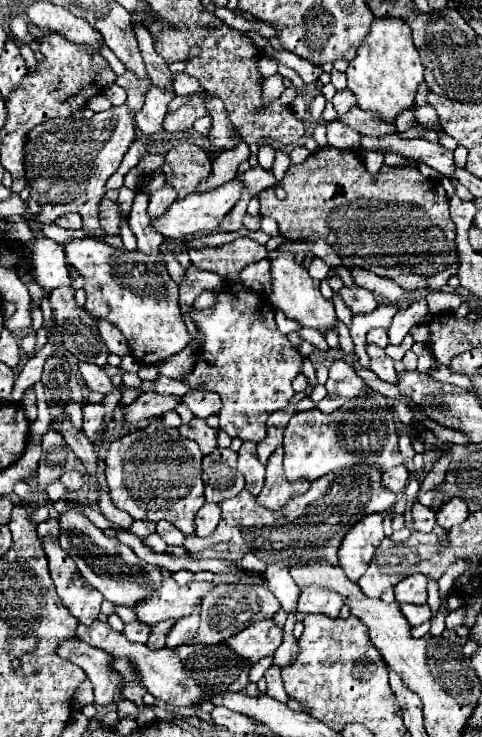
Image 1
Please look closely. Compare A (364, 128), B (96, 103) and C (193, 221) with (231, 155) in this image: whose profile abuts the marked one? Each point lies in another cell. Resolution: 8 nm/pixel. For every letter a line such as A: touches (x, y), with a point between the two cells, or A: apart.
A: apart
B: apart
C: touches (217, 186)

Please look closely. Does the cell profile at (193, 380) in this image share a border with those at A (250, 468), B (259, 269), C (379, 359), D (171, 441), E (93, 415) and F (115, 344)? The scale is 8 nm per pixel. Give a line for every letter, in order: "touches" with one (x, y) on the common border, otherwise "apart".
A: touches (250, 440)
B: touches (246, 287)
C: apart
D: apart
E: apart
F: apart

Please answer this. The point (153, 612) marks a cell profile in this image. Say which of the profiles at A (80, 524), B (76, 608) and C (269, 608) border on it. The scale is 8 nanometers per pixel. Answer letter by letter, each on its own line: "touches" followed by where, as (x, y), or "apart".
A: touches (151, 596)
B: apart
C: touches (207, 594)

